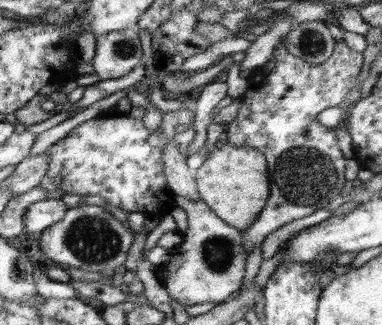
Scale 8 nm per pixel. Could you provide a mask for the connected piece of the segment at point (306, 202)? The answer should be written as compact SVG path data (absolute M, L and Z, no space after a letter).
M285 37L282 39L280 44L275 47L273 54L271 55L270 60L266 61L262 66L256 68L251 72L249 77L248 87L246 92L239 98L241 103L241 107L239 109L237 117L228 124L228 130L226 132L227 140L232 143L232 145L240 146L240 147L252 147L252 149L258 149L260 153L264 154L264 157L267 159L267 168L270 170L270 180L271 180L271 193L268 196L267 204L264 205L264 211L260 213L260 217L256 217L256 221L254 221L254 225L250 225L250 228L245 229L243 231L243 240L242 247L245 249L246 254L249 254L257 245L261 245L265 239L287 224L290 224L292 221L300 220L300 218L304 218L307 216L312 216L312 213L318 212L320 209L325 209L331 201L340 195L340 191L342 191L342 187L344 187L344 167L346 167L346 157L344 157L340 147L338 147L338 139L336 139L336 131L334 128L328 129L328 127L324 127L324 125L320 125L318 121L316 121L316 117L318 117L318 113L322 113L322 111L331 108L338 107L342 102L346 102L348 99L348 92L352 90L352 86L356 83L356 79L361 73L362 67L362 52L356 52L344 43L344 40L340 42L335 42L335 48L333 49L332 55L320 65L312 65L307 61L304 61L301 57L296 57L291 53L286 51L286 48L283 46L283 41Z

